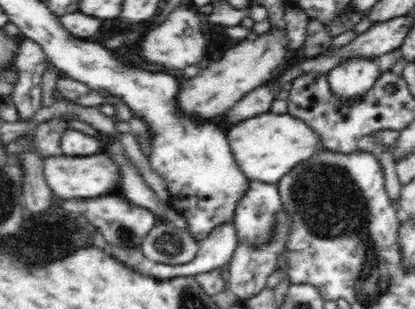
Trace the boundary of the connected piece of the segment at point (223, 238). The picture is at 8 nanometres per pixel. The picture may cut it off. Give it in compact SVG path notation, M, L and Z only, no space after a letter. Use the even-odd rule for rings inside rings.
M225 222L211 230L211 234L198 242L197 257L181 265L155 263L149 275L157 280L171 280L175 276L195 276L228 267L233 259L238 238L234 222Z

